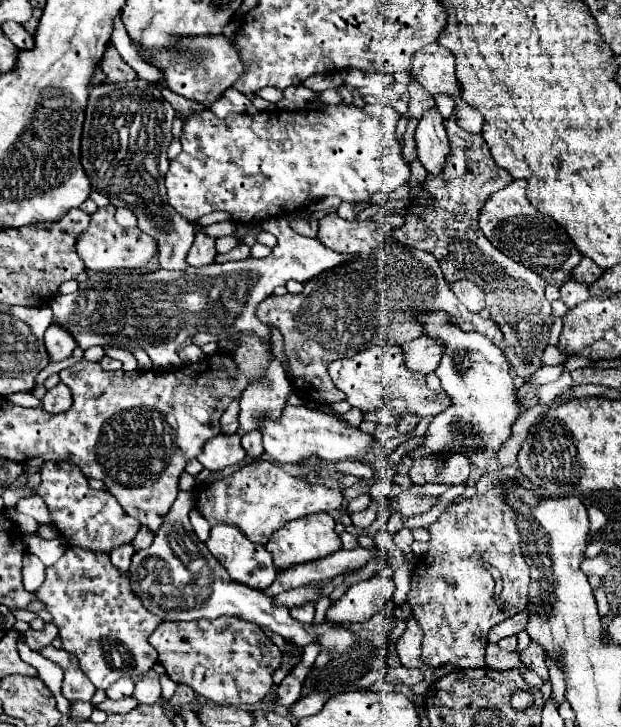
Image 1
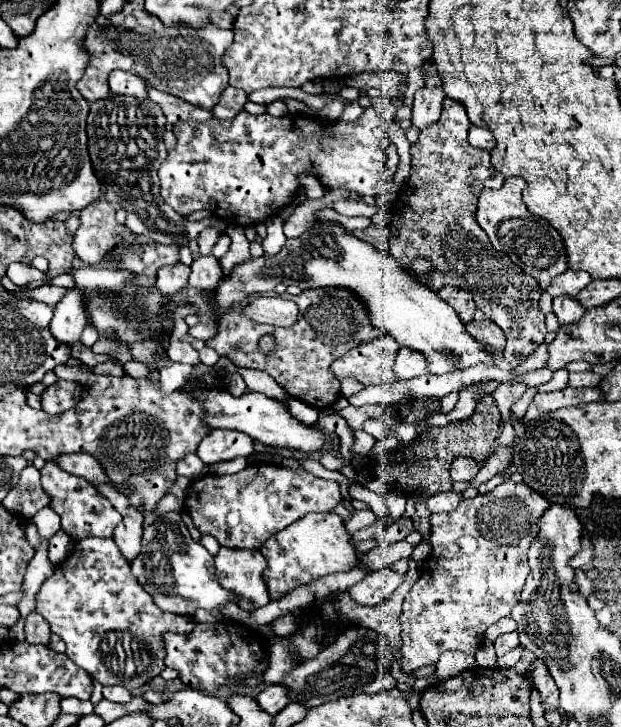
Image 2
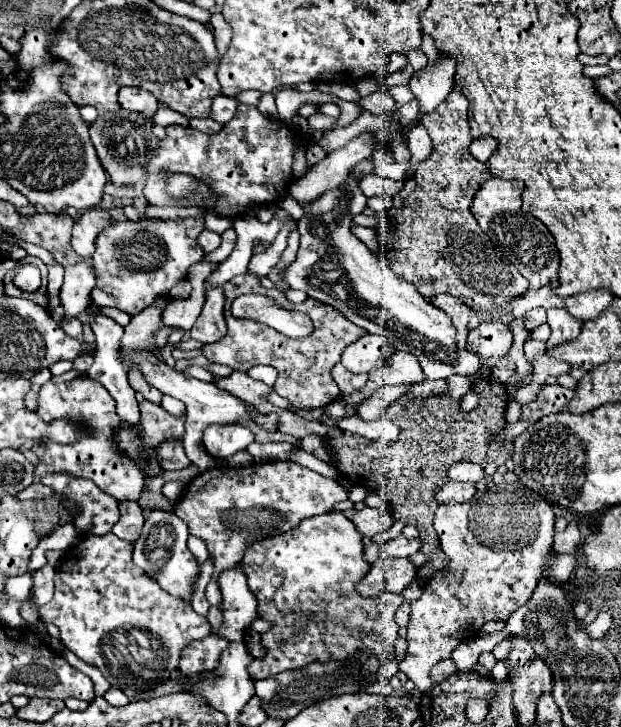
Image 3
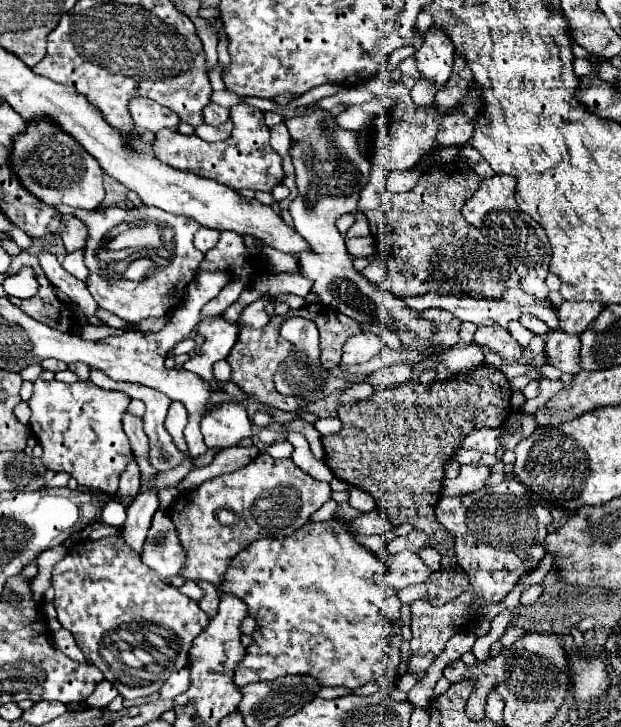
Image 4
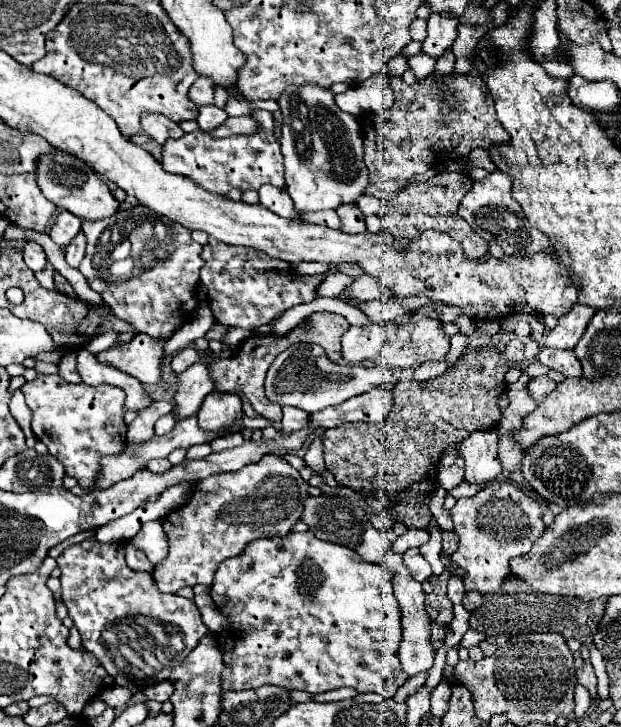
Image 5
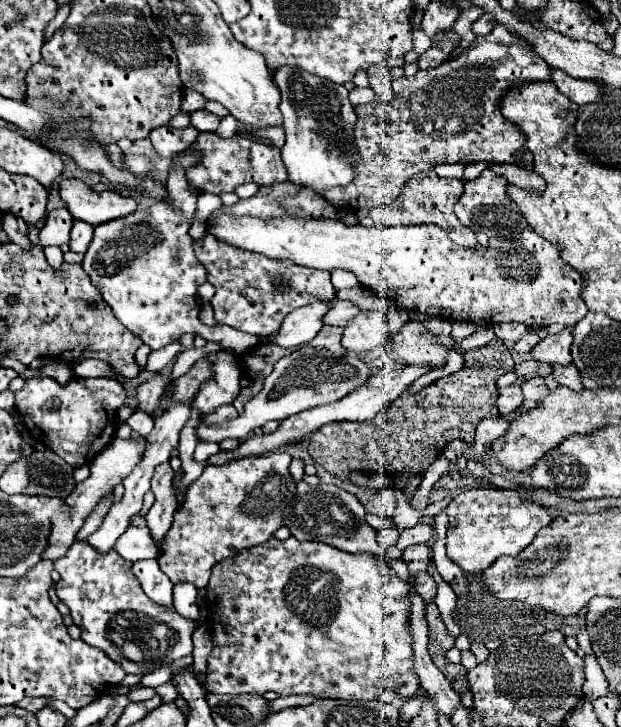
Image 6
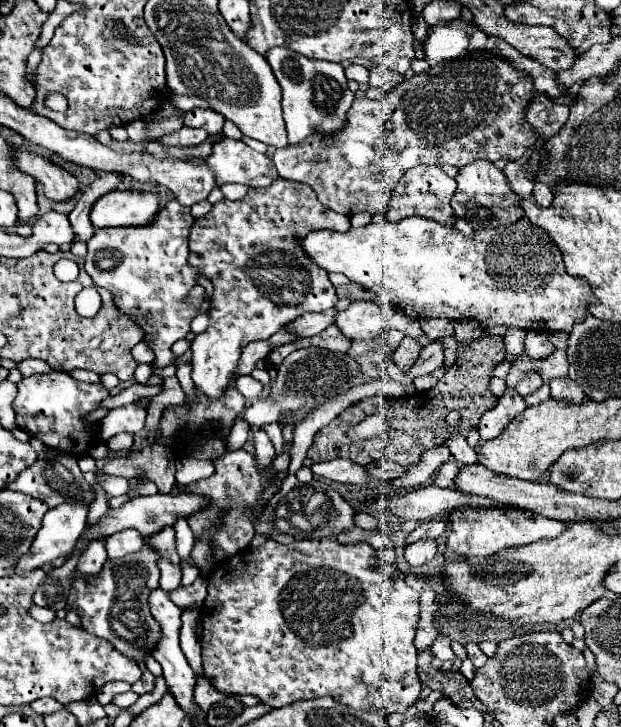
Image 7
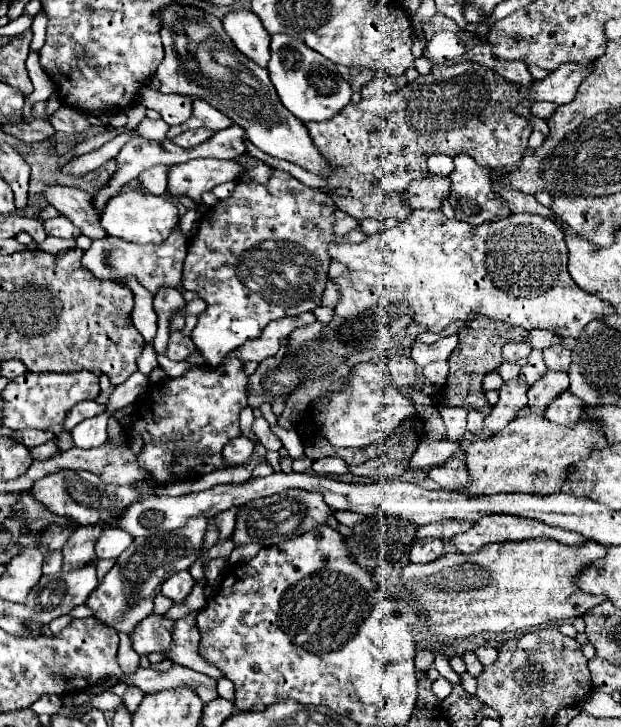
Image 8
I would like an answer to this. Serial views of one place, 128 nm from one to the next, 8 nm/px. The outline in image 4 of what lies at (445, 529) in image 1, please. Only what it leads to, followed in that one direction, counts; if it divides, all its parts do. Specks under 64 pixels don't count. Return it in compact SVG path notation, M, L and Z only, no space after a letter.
M504 480L494 486L484 486L476 494L440 498L436 504L436 518L452 536L456 562L468 574L470 586L458 598L442 606L434 606L426 598L412 602L412 656L408 662L408 672L416 676L416 680L422 680L428 666L442 654L446 642L454 634L474 630L480 608L500 604L510 590L518 586L520 578L538 568L546 554L542 542L548 536L548 526L552 524L550 510L518 480Z

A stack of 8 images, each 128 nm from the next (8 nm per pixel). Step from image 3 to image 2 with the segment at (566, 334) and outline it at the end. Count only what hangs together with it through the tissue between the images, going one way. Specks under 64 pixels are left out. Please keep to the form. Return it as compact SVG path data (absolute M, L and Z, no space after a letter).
M558 296L554 298L554 306L552 306L554 314L558 316L560 324L570 324L580 320L580 316L584 314L584 306L580 304L578 298L574 296Z

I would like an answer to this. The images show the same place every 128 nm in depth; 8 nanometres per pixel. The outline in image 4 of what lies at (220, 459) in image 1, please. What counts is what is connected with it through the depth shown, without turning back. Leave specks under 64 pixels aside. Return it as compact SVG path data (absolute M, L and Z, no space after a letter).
M220 404L204 422L200 424L204 442L208 448L224 450L230 446L238 446L242 438L252 436L250 420L246 416L246 408L242 404Z

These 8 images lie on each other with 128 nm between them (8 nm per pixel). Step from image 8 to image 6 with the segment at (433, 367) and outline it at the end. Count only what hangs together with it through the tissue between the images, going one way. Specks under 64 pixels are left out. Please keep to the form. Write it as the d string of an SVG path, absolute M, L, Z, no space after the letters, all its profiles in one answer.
M452 321L453 329L452 329L452 337L453 338L465 338L473 334L478 325L472 324L471 322L466 321Z

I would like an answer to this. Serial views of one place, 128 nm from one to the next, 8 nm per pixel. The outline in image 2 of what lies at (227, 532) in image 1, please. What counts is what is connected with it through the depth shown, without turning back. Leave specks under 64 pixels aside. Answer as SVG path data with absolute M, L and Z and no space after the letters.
M220 546L214 566L218 582L226 590L238 592L240 598L244 598L240 608L256 610L270 602L264 582L264 568L268 566L268 560L260 550Z

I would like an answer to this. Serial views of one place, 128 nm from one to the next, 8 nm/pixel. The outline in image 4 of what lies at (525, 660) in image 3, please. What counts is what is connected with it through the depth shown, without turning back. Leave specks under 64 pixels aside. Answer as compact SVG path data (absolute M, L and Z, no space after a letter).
M510 626L506 632L504 632L504 636L502 636L502 644L504 644L504 648L510 648L514 642L518 642L520 638L522 638L522 634L526 634L528 630L524 630L524 628L516 628L516 626Z

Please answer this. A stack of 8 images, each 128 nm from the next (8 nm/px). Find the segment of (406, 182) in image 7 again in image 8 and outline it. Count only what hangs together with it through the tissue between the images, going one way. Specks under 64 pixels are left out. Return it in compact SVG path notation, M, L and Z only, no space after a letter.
M428 174L426 178L412 180L410 186L404 190L402 198L410 210L440 210L442 202L450 196L450 178Z

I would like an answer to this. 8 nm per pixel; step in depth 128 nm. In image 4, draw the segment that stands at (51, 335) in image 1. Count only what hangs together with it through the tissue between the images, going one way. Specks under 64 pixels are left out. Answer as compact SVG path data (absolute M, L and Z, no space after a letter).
M82 250L68 254L68 256L64 258L64 262L62 262L62 268L64 268L68 274L72 274L74 278L80 278L82 282L88 280L88 268L86 268L86 264L84 264L84 252L82 252Z

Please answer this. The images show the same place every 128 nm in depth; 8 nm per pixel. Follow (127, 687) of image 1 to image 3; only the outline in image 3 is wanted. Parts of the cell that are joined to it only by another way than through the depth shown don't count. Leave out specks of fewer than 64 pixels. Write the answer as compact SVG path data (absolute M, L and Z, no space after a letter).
M114 686L104 694L104 698L106 698L112 706L124 706L124 704L128 704L128 702L130 702L130 700L128 700L128 696L126 696L124 692L116 690Z

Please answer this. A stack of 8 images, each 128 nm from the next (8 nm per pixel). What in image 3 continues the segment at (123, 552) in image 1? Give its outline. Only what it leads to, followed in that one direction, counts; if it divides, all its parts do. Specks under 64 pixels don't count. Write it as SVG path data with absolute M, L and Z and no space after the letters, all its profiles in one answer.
M120 502L120 520L114 524L112 534L134 544L144 526L144 512L138 502Z

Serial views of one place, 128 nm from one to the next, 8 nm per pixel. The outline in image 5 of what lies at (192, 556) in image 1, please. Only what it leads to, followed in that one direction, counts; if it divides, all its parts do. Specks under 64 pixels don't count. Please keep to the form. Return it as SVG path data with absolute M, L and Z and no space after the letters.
M160 520L146 522L146 524L140 528L140 532L132 538L132 542L134 542L136 548L140 548L140 550L146 552L148 560L150 560L154 566L162 564L162 562L166 560L166 556L168 556L170 544L168 544L168 536L166 536L164 526L162 526Z

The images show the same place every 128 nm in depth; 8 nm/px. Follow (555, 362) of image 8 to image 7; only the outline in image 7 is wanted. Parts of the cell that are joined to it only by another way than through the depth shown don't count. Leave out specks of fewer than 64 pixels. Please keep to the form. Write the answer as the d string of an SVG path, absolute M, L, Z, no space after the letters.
M528 332L526 342L524 342L524 348L526 348L526 354L532 354L536 358L548 356L554 350L554 346L550 344L548 336L544 336L540 332Z

